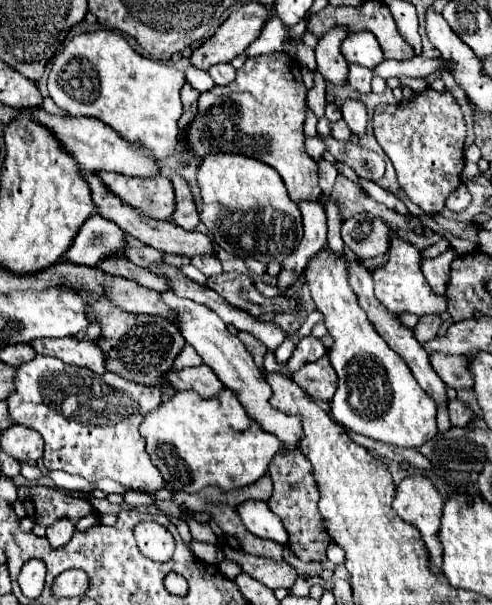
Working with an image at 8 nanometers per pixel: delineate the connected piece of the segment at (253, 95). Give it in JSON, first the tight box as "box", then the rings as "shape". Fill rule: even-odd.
{"box":[188,51,322,201],"shape":[[[282,51],[252,57],[238,69],[230,85],[214,87],[200,95],[198,115],[188,129],[188,147],[198,157],[218,151],[254,157],[280,173],[292,201],[312,201],[322,191],[318,185],[318,163],[304,149],[306,93],[300,65],[292,57]]]}

